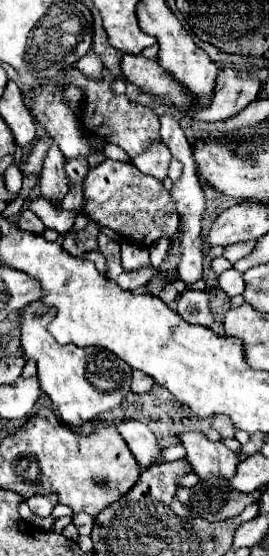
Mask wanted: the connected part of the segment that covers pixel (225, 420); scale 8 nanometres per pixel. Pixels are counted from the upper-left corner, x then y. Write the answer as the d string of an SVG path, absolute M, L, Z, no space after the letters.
M215 415L215 417L213 417L213 429L219 431L219 433L223 435L223 439L235 437L235 427L233 427L233 423L229 421L229 417L225 417L225 415Z

